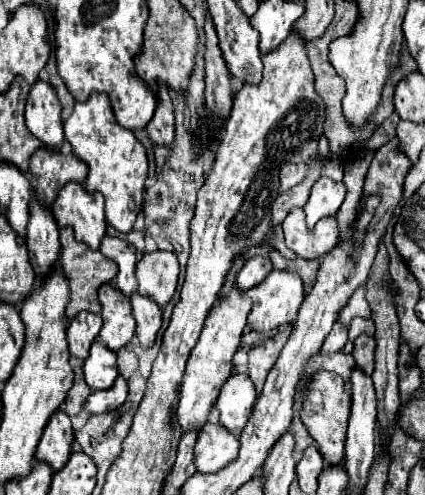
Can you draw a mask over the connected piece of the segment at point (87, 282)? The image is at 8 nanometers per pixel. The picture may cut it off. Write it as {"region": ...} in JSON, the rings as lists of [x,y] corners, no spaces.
{"region":[[[68,226],[60,230],[60,242],[62,242],[62,256],[60,256],[58,264],[62,264],[62,270],[70,280],[70,302],[68,302],[68,308],[66,308],[66,316],[74,318],[82,310],[98,314],[100,312],[98,288],[102,284],[114,280],[114,276],[118,274],[118,264],[114,260],[102,256],[102,252],[88,248],[84,242],[78,242],[74,238],[74,230],[70,230]]]}

